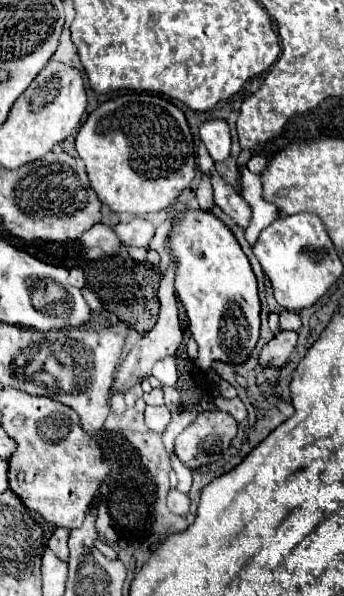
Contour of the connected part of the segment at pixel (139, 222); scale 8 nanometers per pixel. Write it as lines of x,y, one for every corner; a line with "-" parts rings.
134,217
130,221
120,221
112,229
122,243
132,245
132,247
148,247
148,243
154,235
152,223
144,217

